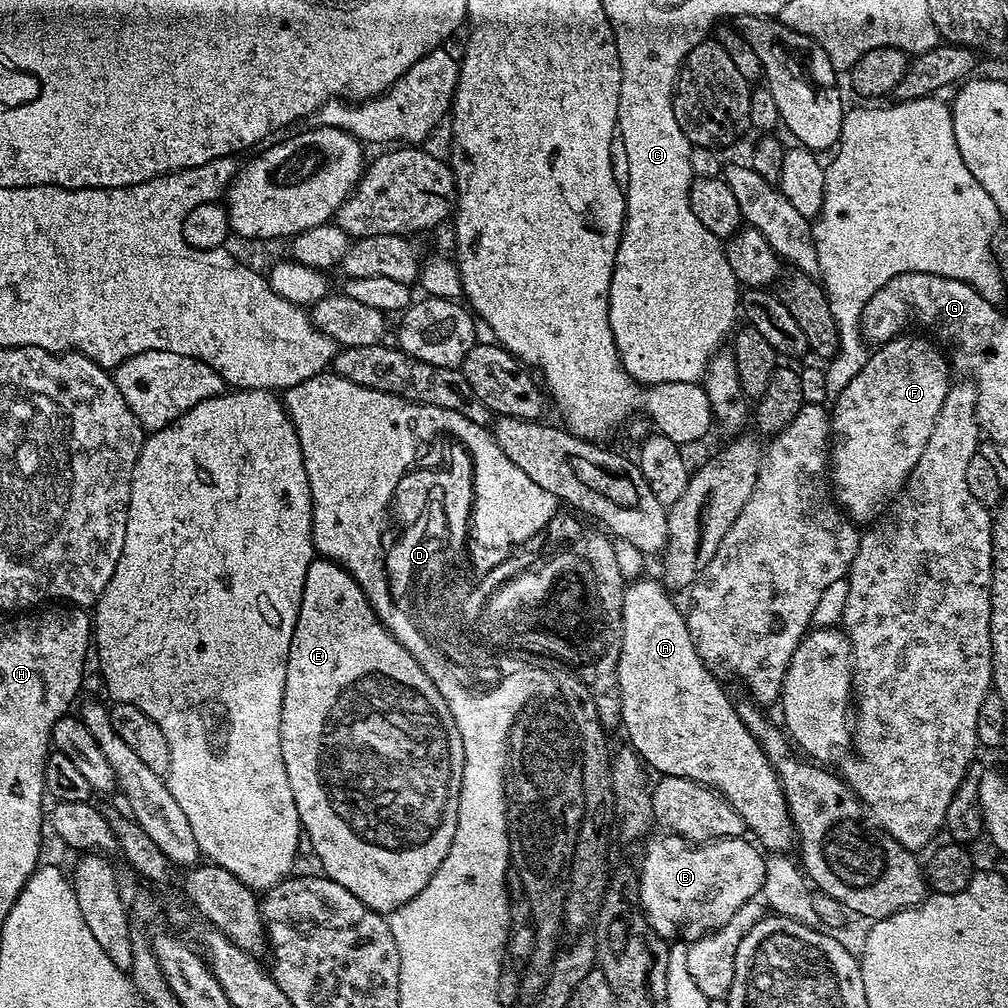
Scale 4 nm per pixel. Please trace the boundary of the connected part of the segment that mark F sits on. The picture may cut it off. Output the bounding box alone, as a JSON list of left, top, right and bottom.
[830,334,950,526]

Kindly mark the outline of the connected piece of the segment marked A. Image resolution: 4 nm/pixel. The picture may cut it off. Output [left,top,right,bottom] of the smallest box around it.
[616,579,794,853]

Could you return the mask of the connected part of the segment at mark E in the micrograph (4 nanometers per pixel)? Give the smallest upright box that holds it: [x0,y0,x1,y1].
[280,558,464,914]

